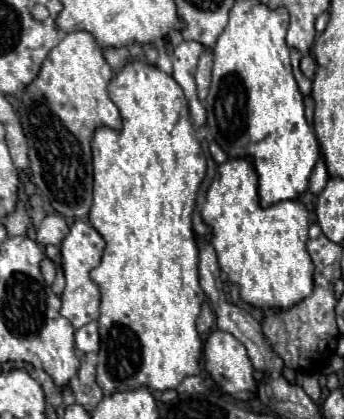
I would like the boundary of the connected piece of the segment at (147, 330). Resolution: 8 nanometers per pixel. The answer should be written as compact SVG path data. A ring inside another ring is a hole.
M129 60L109 82L109 98L121 112L121 130L97 128L93 134L93 206L91 226L105 238L107 246L91 278L101 288L99 334L101 350L97 362L97 382L105 394L129 390L129 386L149 386L149 390L177 388L185 376L199 374L201 338L195 320L205 294L199 286L199 248L193 234L193 208L199 186L205 178L207 160L195 136L189 104L181 86L157 66Z

